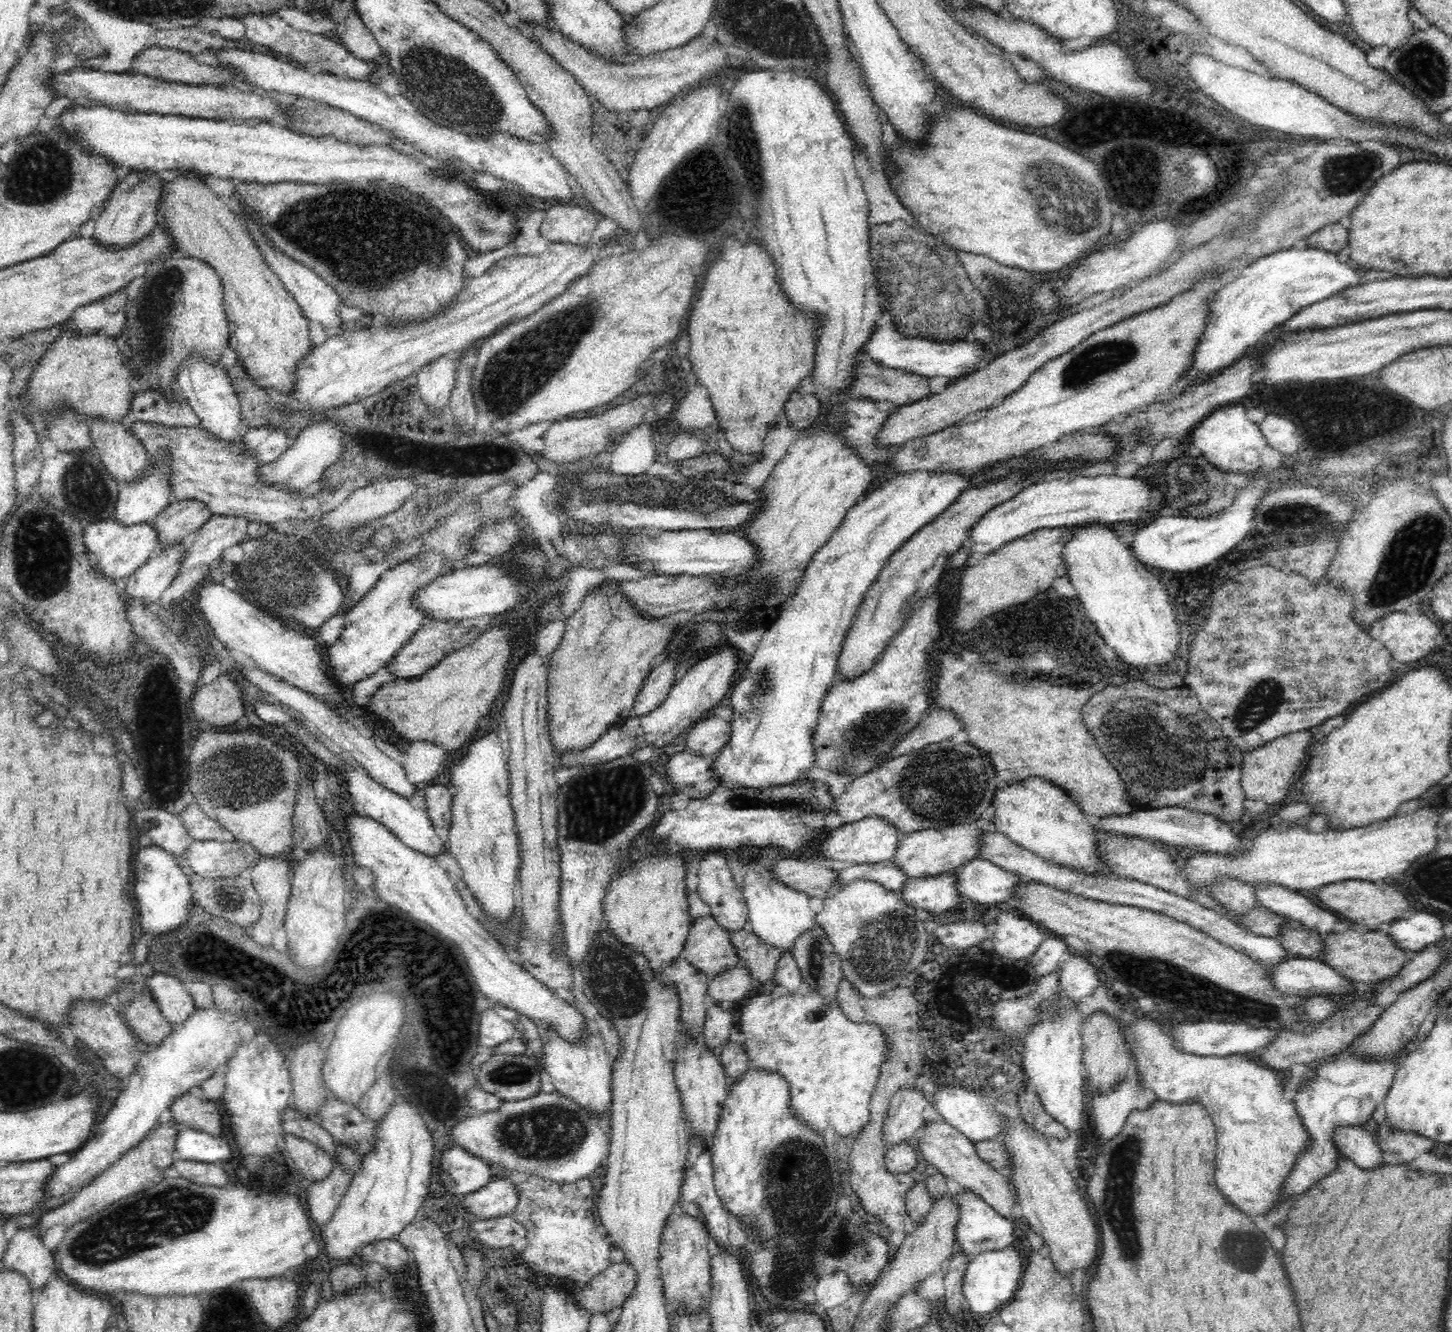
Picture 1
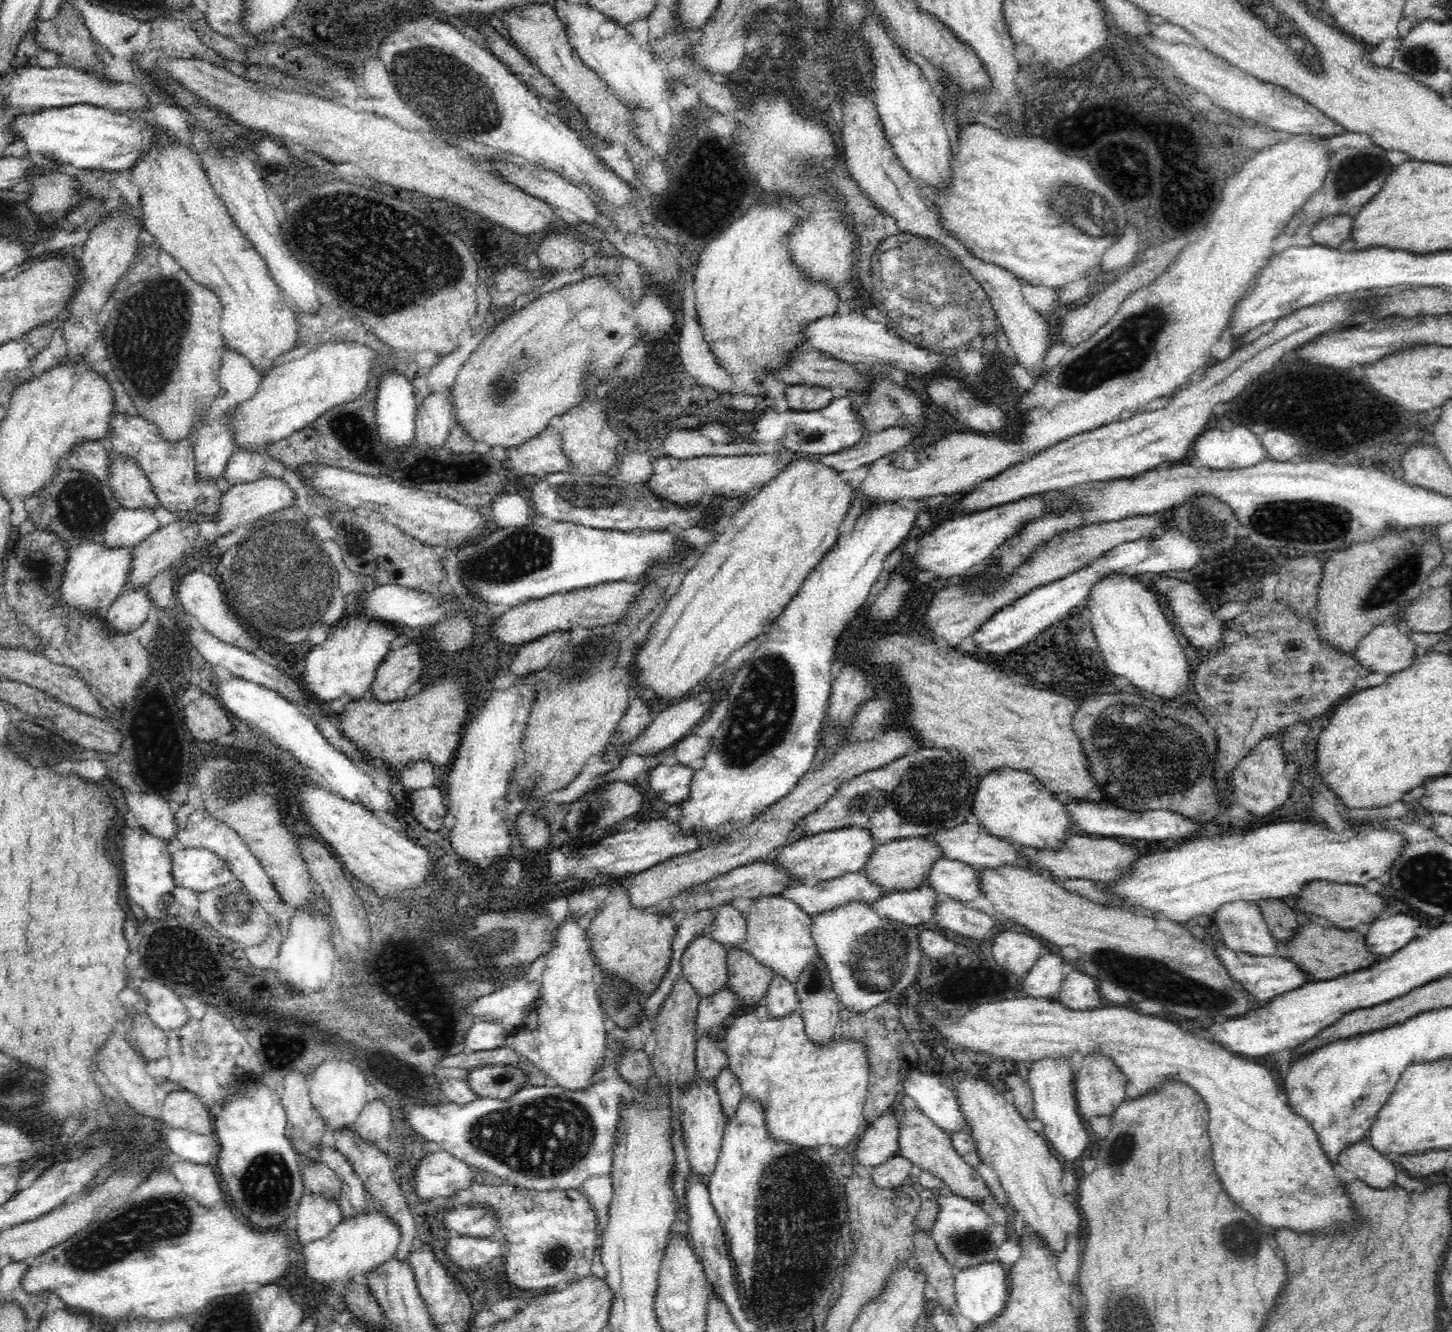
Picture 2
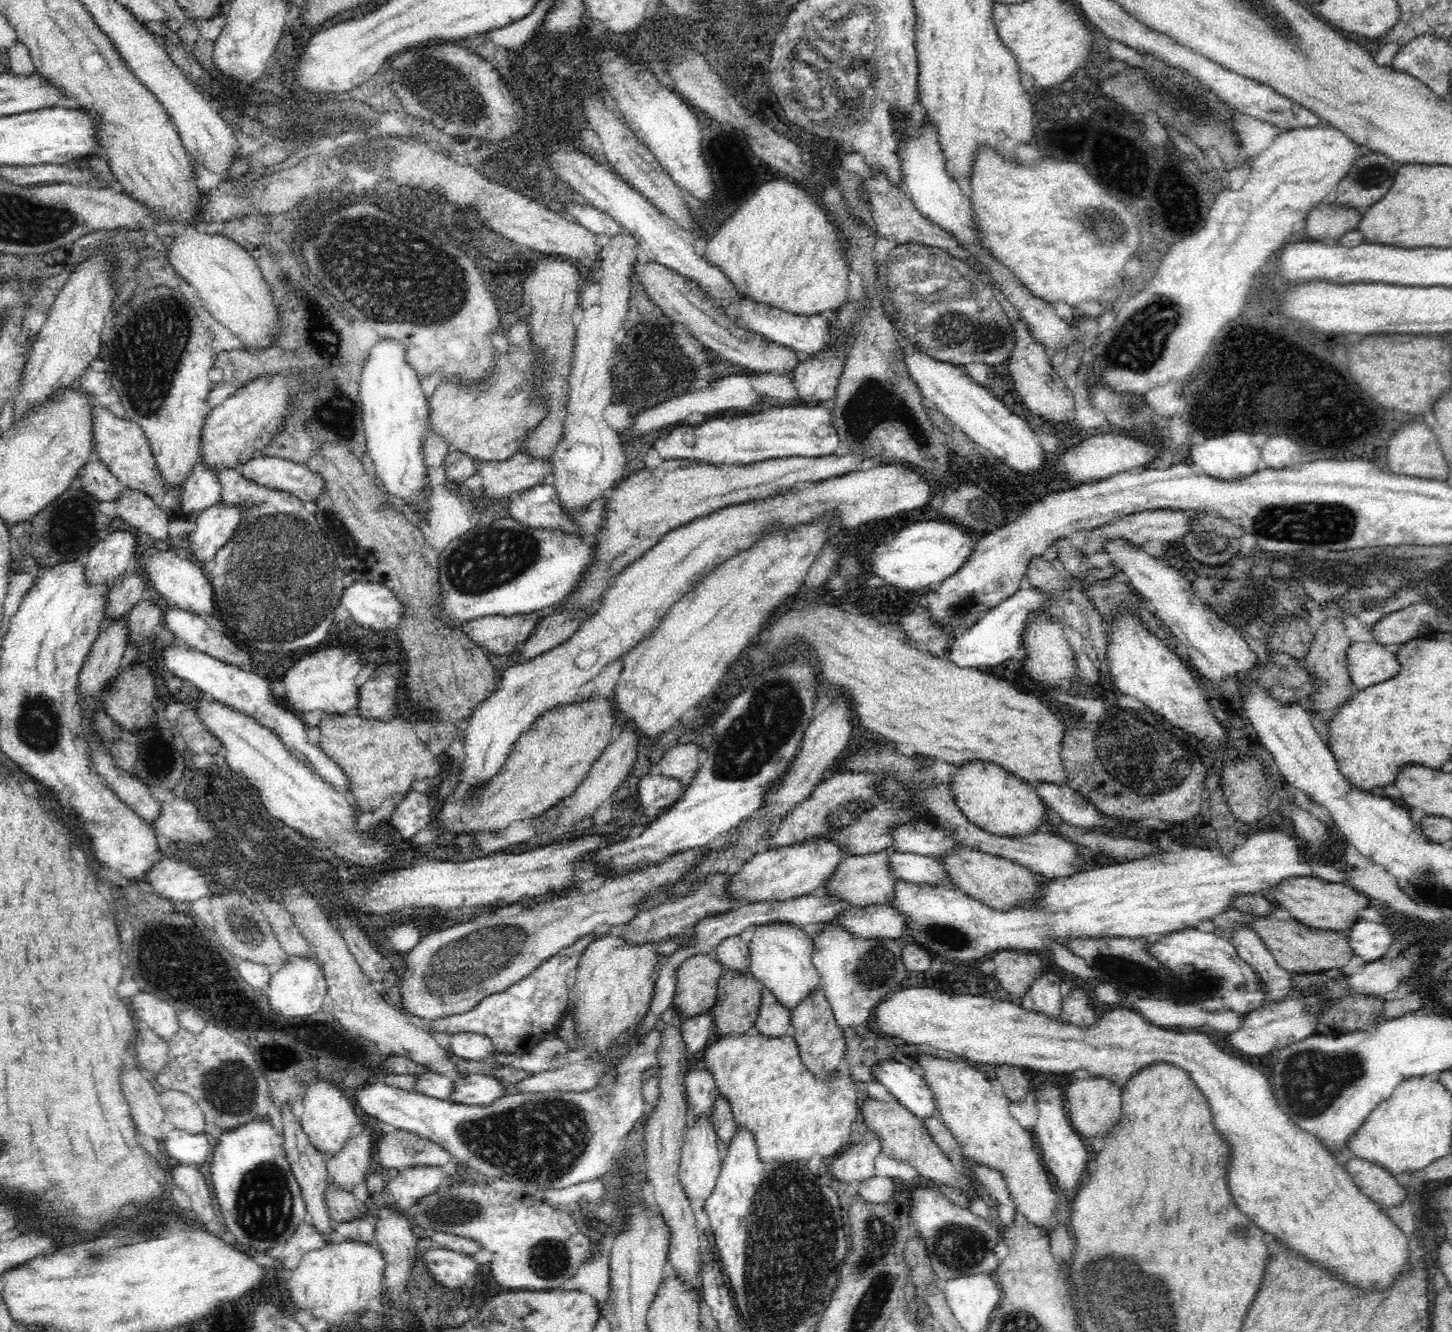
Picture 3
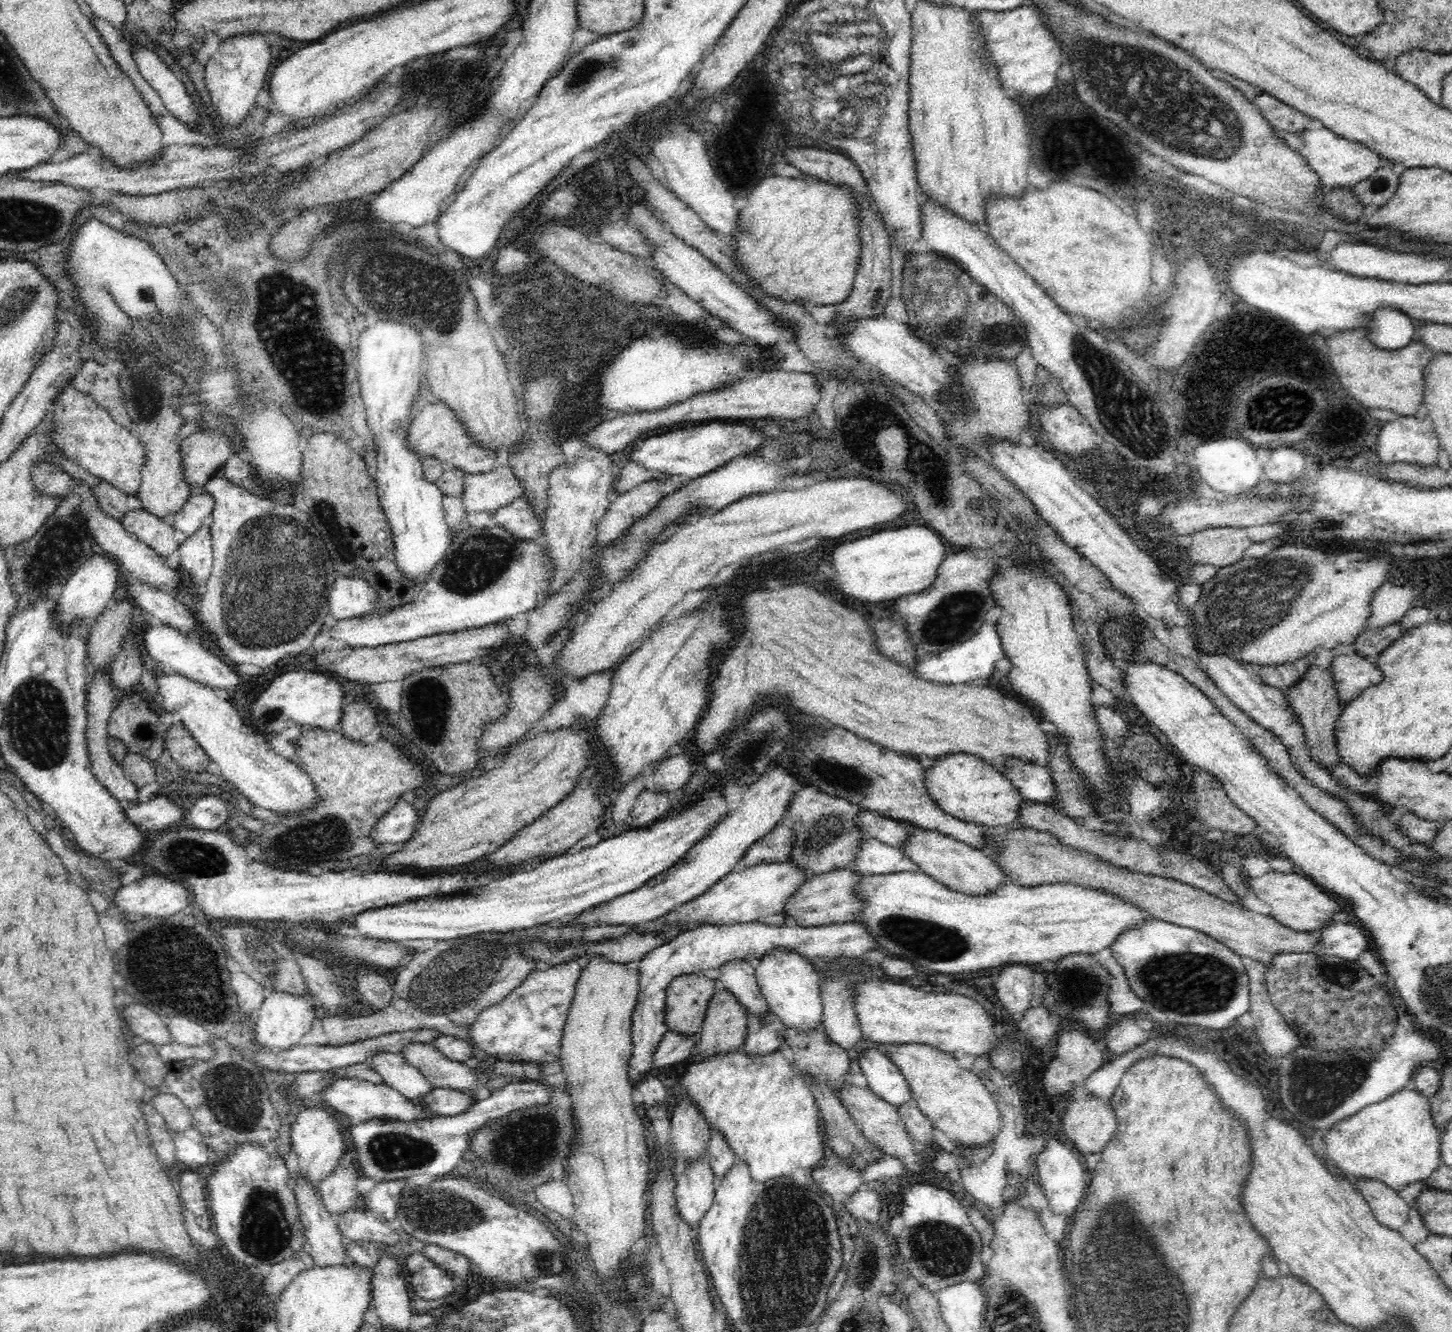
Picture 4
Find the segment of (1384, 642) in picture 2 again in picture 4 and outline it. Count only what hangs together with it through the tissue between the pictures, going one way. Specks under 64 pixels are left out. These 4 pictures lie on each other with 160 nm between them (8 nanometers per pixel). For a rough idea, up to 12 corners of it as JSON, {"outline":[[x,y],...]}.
{"outline":[[1358,651],[1336,655],[1332,669],[1342,706],[1383,677]]}

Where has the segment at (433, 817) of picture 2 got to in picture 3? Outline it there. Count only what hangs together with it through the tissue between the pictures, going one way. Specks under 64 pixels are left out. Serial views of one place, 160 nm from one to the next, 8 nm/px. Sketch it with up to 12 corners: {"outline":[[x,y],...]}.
{"outline":[[428,792],[398,799],[390,818],[402,838],[430,828]]}

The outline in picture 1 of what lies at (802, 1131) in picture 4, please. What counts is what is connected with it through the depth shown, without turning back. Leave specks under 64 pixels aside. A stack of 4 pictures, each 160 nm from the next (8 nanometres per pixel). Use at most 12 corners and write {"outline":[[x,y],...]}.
{"outline":[[762,994],[740,1014],[750,1068],[847,1141],[887,1049],[827,999]]}

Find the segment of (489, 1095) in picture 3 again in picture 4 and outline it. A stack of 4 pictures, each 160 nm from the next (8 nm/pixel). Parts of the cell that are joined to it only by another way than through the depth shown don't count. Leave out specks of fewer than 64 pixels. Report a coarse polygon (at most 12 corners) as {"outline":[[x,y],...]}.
{"outline":[[433,1088],[418,1102],[438,1116],[462,1114],[476,1104],[470,1092]]}

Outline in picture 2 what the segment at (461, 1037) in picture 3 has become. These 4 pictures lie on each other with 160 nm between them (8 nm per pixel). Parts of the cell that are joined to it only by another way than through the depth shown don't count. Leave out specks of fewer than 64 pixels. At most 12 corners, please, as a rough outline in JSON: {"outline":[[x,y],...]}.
{"outline":[[500,1021],[472,1024],[463,1052],[506,1046],[509,1035]]}

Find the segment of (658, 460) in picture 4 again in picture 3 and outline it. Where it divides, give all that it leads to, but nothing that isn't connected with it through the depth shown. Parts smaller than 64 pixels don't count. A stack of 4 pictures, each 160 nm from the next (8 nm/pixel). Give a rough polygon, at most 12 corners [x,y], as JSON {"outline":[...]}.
{"outline":[[786,408],[677,425],[663,461],[750,463],[839,449],[830,410]]}

